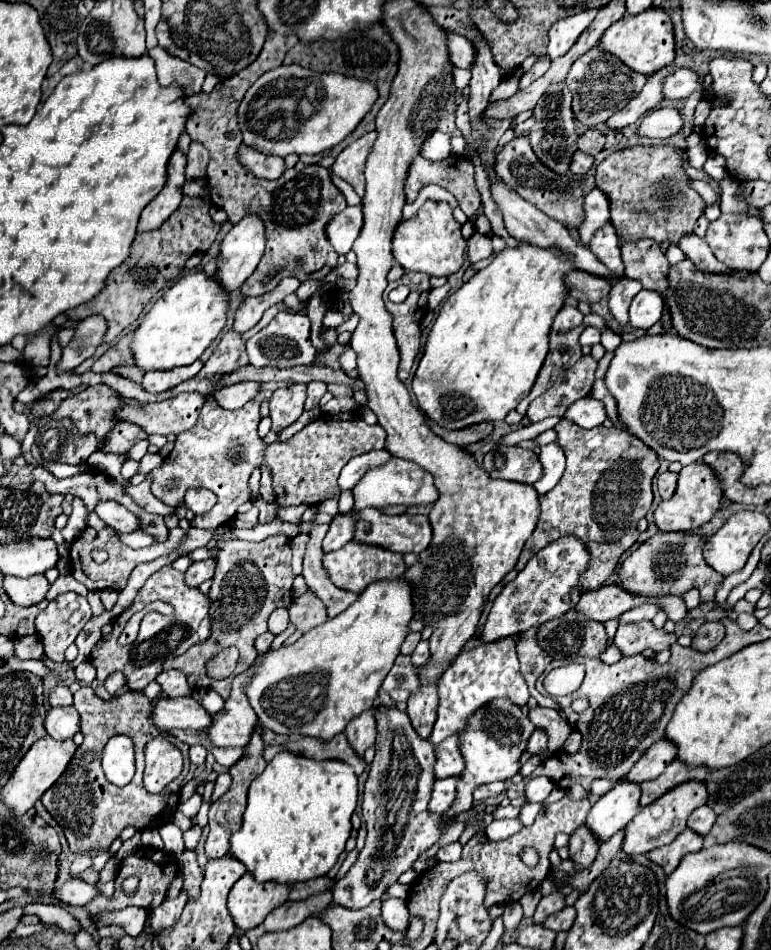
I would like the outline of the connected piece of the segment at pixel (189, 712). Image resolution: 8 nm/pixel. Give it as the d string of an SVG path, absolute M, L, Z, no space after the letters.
M158 698L150 716L162 732L174 728L204 730L210 724L210 714L194 698Z

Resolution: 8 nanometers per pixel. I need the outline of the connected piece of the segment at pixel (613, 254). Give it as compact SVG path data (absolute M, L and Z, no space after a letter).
M611 222L608 226L602 226L594 238L590 240L588 248L592 250L592 254L596 254L596 258L616 276L624 276L624 262L620 258L619 238L616 229Z

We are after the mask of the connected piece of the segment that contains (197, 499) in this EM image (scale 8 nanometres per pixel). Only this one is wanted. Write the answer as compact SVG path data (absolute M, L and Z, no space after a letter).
M204 488L202 490L188 490L184 502L186 502L188 510L192 510L196 516L200 516L200 514L204 514L204 512L214 508L216 494L210 492L210 490L204 490Z

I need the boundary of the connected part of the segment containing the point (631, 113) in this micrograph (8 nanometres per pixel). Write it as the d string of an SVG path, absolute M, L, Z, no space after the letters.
M674 64L650 74L642 92L636 98L632 98L632 102L628 102L628 106L624 106L618 114L614 114L606 124L610 128L622 128L622 126L634 124L638 118L652 112L664 100L662 86L664 86L664 80L668 78L668 74L672 74L672 72L676 72Z

